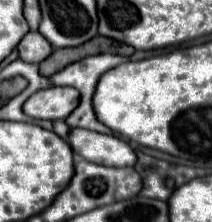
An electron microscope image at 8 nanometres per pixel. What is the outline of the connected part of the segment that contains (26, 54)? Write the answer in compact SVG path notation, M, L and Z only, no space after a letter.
M28 31L18 43L18 51L22 61L40 63L52 53L52 45L48 45L48 41L38 31Z

